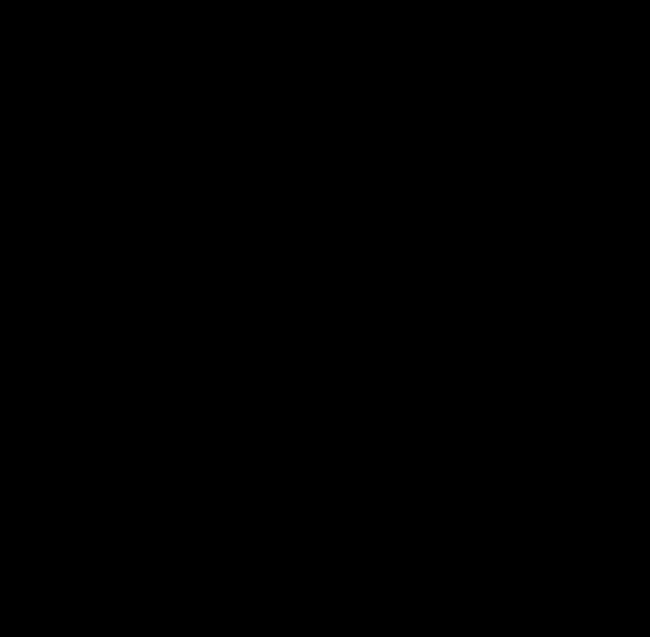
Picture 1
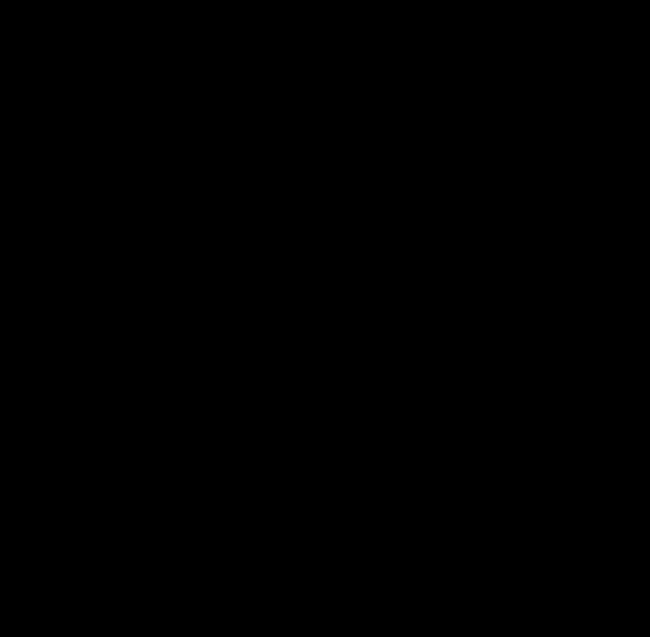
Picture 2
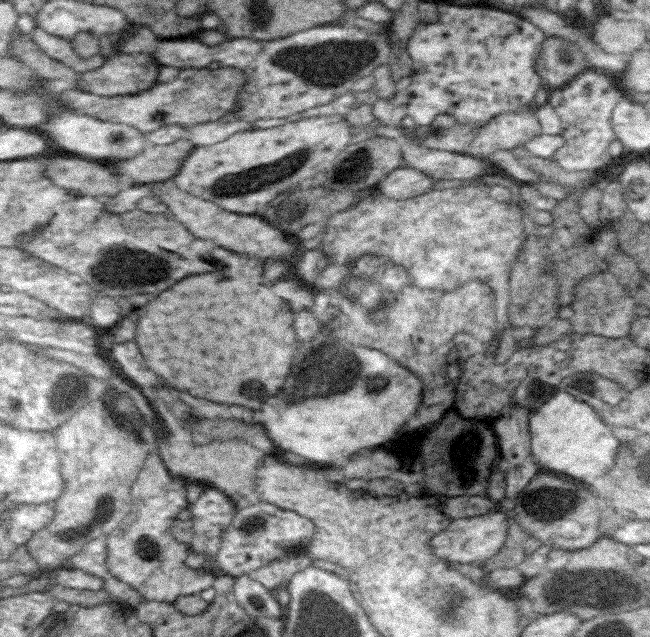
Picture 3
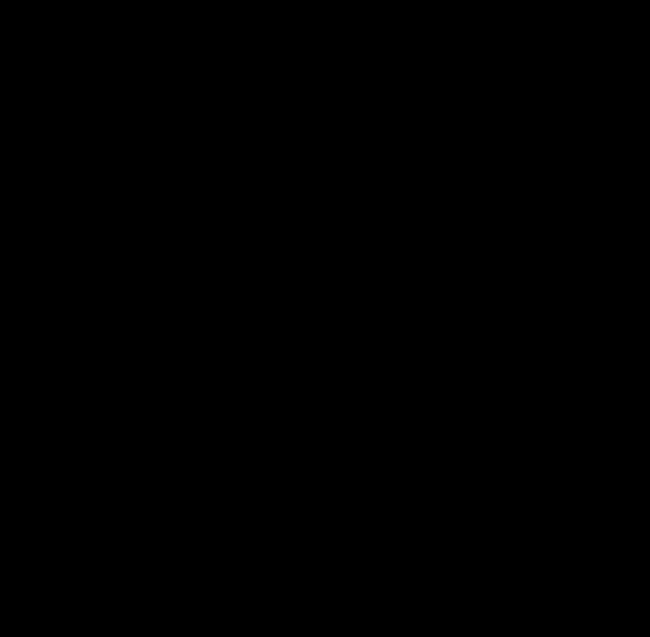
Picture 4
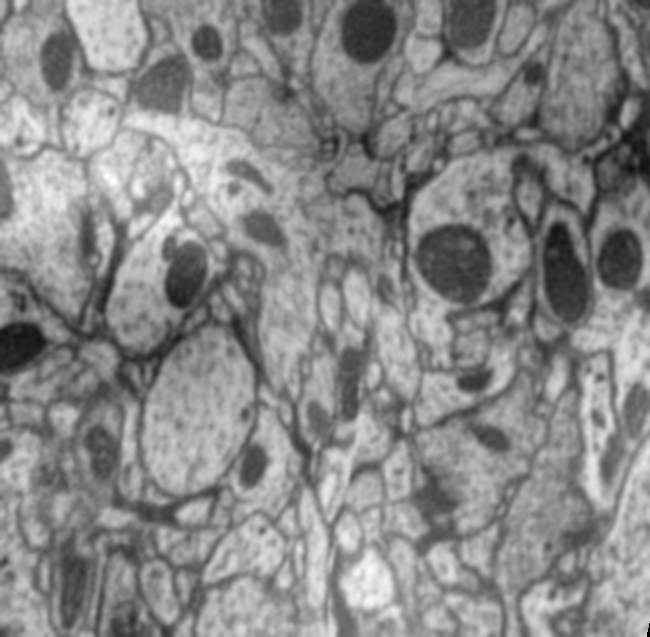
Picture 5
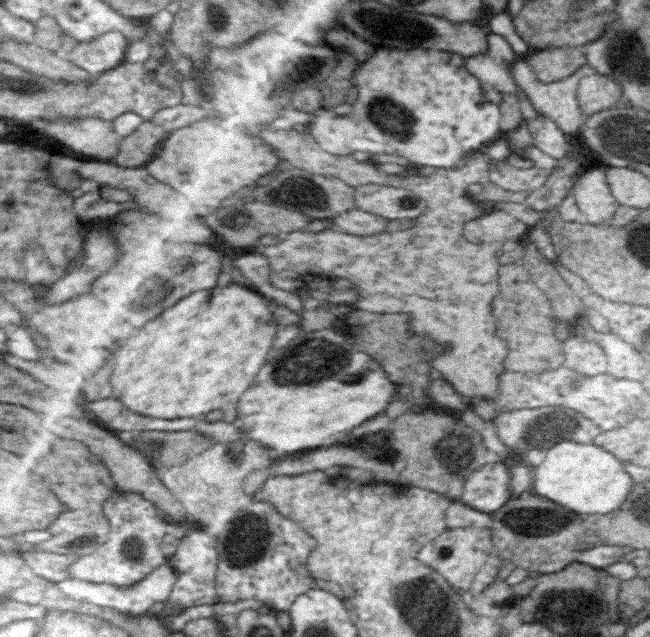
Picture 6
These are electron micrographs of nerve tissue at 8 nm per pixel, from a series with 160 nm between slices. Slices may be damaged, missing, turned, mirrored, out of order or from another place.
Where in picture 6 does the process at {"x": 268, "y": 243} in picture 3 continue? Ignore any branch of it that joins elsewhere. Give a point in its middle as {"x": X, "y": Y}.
{"x": 154, "y": 197}

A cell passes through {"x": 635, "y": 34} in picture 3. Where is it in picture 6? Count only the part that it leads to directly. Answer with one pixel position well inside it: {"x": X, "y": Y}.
{"x": 548, "y": 66}

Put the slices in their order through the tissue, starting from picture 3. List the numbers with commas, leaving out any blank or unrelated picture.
3, 6, 5

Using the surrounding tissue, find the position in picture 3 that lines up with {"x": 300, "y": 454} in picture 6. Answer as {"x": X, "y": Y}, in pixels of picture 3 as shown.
{"x": 310, "y": 460}

